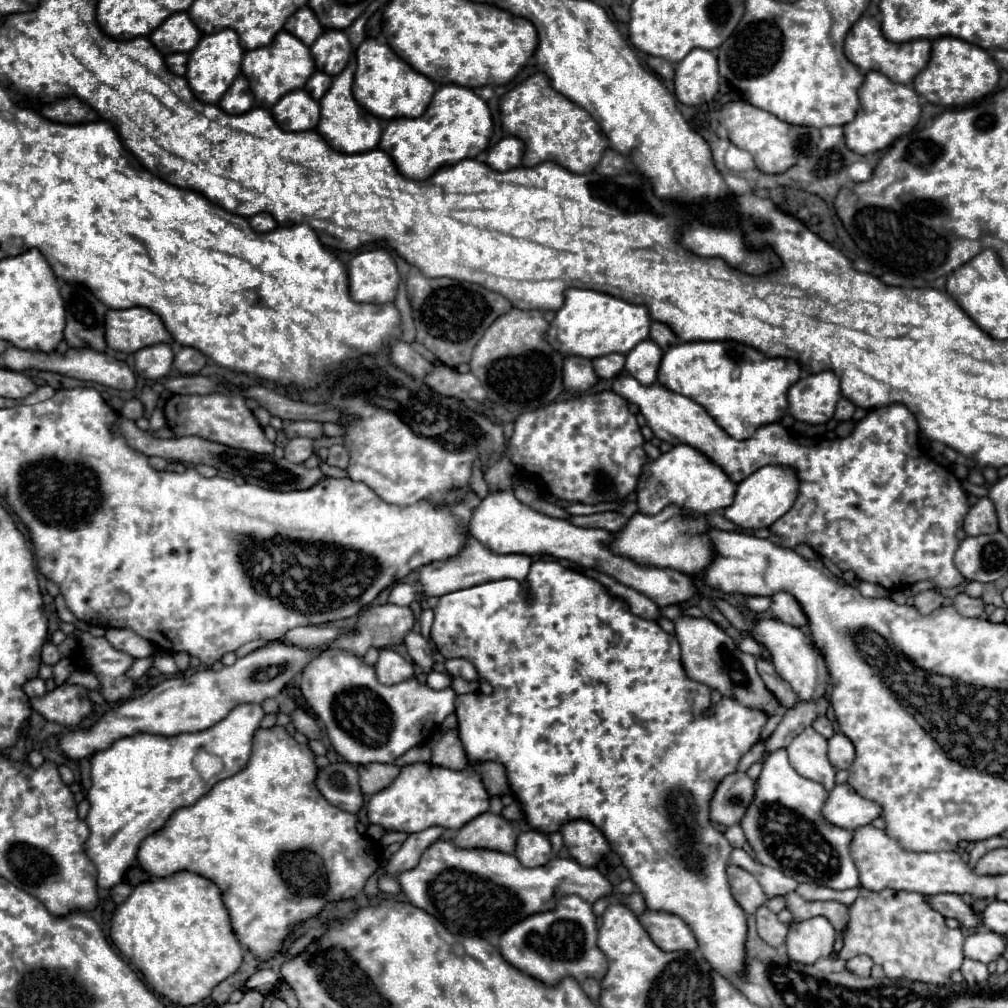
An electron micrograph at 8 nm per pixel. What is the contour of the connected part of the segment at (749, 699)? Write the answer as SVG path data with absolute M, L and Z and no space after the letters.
M668 606L668 614L662 616L674 622L676 638L682 648L682 666L692 680L720 690L720 694L732 696L744 706L758 708L768 714L776 714L778 710L782 710L778 700L772 696L772 692L766 690L762 678L758 676L754 656L736 650L734 640L724 630L720 630L714 622L710 622L708 618L686 616L682 614L680 606Z

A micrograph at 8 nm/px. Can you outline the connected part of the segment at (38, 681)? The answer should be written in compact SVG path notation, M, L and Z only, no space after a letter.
M32 678L32 680L28 680L28 682L22 686L22 690L24 690L30 698L34 698L34 696L44 696L44 694L46 694L46 686L44 686L44 680L42 680L42 678Z

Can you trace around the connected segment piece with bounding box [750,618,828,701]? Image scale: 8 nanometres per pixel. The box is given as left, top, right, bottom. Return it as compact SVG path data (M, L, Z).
M762 618L756 622L756 628L750 634L758 644L766 646L772 654L772 664L782 680L786 680L801 701L813 701L826 695L828 670L824 656L810 644L810 638L796 626L778 622L776 618Z

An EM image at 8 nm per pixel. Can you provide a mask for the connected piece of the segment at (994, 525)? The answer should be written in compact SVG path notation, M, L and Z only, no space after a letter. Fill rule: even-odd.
M980 498L964 518L964 532L968 536L998 532L998 518L990 498Z

